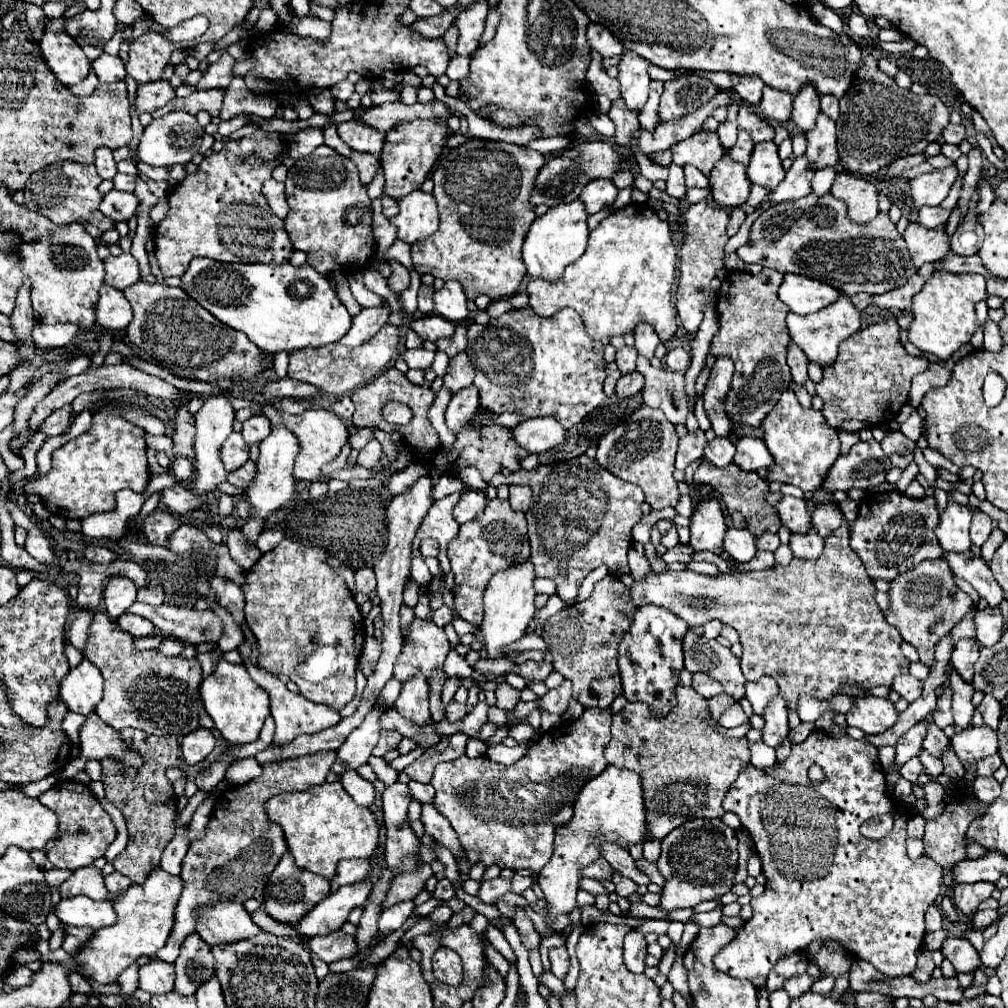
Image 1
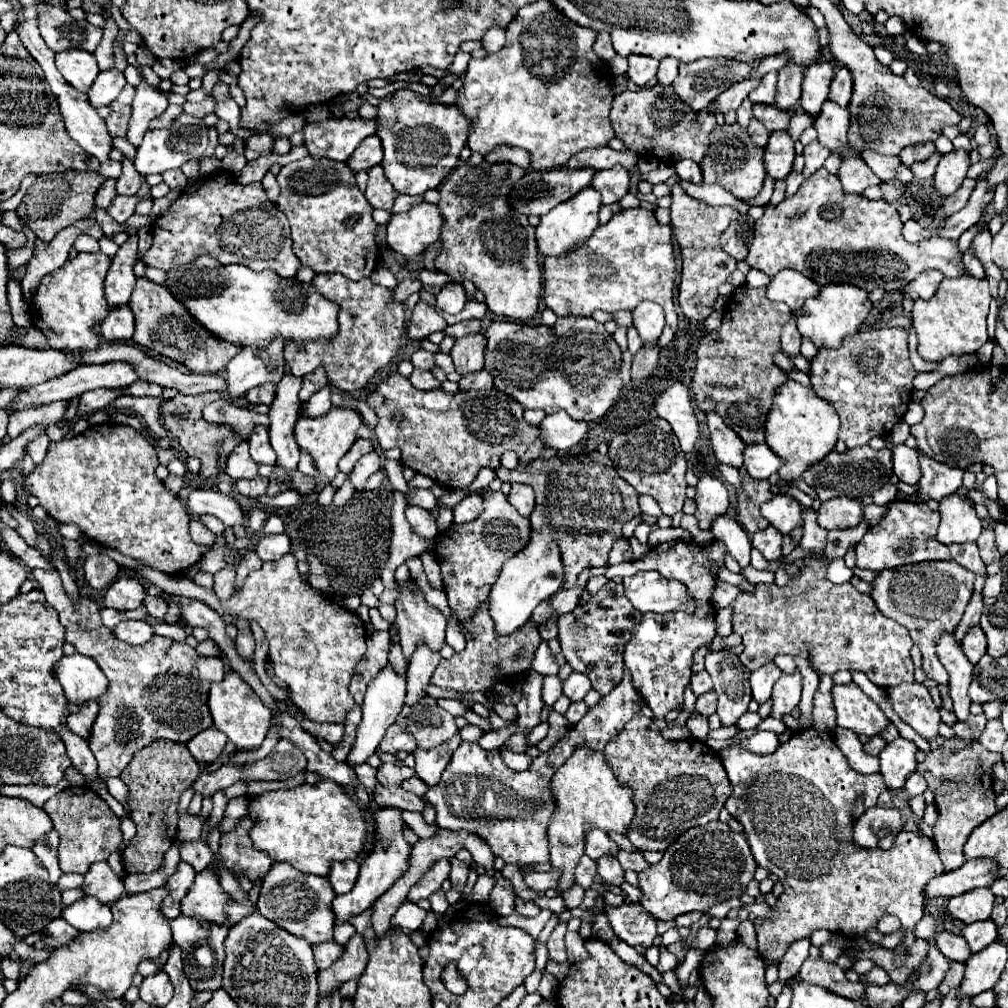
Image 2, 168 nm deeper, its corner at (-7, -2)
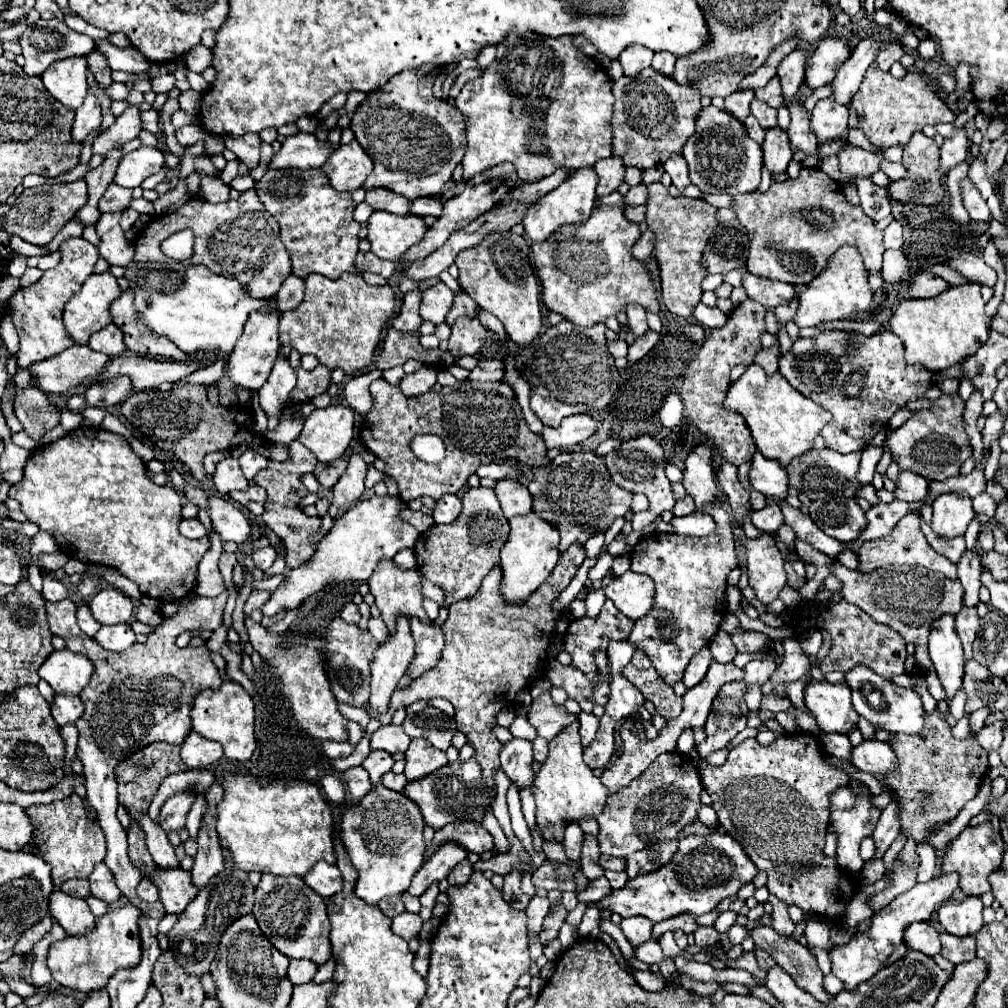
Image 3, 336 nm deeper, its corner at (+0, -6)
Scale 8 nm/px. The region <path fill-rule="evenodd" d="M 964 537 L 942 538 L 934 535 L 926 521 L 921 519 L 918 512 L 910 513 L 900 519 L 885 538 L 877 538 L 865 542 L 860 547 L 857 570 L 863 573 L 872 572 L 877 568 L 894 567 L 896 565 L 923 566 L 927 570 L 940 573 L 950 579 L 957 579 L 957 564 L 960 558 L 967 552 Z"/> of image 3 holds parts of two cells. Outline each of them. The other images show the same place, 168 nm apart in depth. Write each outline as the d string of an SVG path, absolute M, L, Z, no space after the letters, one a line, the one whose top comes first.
M918 512L910 513L900 519L894 529L892 529L892 532L885 538L877 538L865 542L857 553L859 561L857 570L869 573L877 568L888 568L902 564L906 566L923 566L927 570L940 573L950 579L957 579L957 565L930 547L926 535L922 533L921 521L922 519Z
M921 521L921 528L923 535L926 535L930 547L932 547L938 554L945 556L947 560L957 565L960 558L967 552L966 542L964 537L956 538L942 538L934 535L934 531L931 529L926 521Z

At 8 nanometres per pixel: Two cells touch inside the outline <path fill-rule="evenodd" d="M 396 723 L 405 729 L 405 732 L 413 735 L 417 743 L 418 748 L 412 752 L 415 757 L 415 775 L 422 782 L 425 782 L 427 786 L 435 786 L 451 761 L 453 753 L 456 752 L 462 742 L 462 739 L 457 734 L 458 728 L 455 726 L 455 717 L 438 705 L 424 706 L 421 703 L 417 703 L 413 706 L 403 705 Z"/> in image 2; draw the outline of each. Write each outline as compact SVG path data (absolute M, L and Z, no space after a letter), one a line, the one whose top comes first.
M403 705L396 723L414 736L417 747L436 748L458 733L455 717L440 706Z
M457 734L447 742L431 749L415 749L412 754L415 757L415 775L419 777L427 786L433 787L439 780L445 768L453 757L453 753L461 745L462 739Z

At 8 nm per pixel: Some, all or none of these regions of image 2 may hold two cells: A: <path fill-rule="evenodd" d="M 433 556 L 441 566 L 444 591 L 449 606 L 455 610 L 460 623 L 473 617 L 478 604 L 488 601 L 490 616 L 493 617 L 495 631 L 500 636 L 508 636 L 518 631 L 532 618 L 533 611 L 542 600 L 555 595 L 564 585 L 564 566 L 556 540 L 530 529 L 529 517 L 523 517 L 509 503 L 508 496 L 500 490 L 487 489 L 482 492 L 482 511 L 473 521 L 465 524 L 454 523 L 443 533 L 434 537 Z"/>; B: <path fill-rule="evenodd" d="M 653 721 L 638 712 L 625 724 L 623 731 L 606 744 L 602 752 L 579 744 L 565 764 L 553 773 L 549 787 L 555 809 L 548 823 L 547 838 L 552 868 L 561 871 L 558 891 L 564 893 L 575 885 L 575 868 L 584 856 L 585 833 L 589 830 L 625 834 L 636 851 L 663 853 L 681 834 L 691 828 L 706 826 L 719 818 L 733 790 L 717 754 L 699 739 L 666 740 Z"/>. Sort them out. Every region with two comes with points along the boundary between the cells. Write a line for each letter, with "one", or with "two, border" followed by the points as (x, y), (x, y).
A: two, border (531, 529), (524, 546), (510, 556), (500, 567), (496, 580), (488, 593), (488, 600)
B: two, border (600, 752), (617, 782), (627, 787), (631, 793), (633, 815), (625, 834)

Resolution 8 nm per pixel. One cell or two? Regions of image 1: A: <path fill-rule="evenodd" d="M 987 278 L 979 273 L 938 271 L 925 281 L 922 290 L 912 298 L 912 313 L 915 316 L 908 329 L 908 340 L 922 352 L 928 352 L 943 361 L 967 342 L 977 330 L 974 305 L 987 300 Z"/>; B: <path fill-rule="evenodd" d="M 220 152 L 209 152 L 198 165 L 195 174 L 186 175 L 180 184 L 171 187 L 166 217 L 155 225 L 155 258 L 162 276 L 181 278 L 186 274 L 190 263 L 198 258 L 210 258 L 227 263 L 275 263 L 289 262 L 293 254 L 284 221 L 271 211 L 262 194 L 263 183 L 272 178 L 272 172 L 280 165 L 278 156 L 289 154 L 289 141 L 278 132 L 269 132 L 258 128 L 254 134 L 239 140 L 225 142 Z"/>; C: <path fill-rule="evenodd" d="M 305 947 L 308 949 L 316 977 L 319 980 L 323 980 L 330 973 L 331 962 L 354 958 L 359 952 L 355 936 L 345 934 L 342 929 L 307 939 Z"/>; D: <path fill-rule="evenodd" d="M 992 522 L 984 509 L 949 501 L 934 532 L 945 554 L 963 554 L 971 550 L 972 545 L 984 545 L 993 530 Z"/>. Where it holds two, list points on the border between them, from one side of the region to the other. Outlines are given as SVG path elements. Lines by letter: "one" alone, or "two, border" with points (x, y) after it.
A: one
B: one
C: two, border (308, 951), (310, 950), (328, 964)
D: two, border (974, 509), (968, 528), (972, 544)

